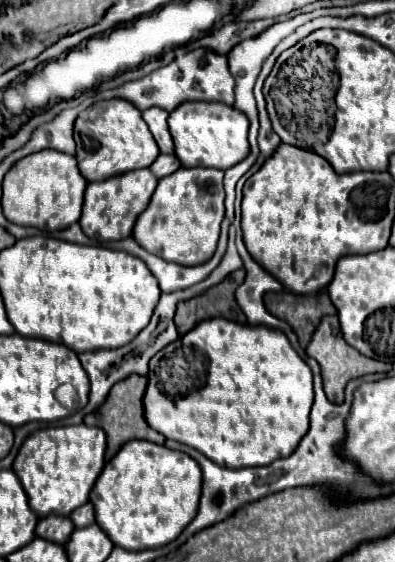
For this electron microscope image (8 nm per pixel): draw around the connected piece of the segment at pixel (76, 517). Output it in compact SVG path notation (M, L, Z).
M87 502L87 504L79 506L79 508L75 508L75 512L71 512L69 518L73 520L73 524L75 524L77 528L83 528L83 526L93 524L93 522L95 522L95 516L93 516L93 504Z

